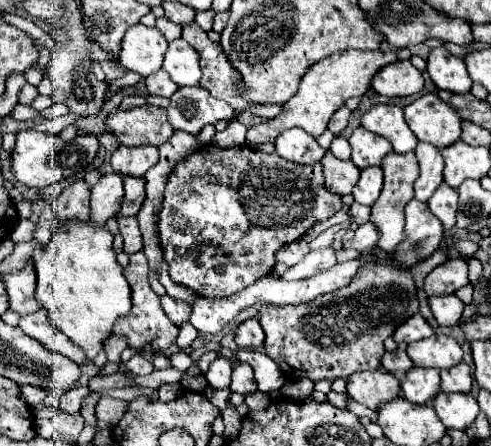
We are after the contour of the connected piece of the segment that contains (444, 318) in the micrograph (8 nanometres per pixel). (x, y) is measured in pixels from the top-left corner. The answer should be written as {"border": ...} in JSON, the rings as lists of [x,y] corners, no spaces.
{"border":[[[442,295],[442,297],[430,297],[430,309],[438,321],[438,325],[456,325],[464,303],[456,295]]]}

